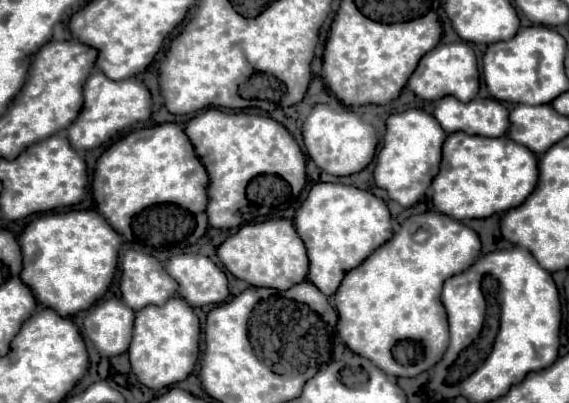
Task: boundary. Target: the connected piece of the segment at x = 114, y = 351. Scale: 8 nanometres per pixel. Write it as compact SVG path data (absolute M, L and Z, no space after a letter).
M116 298L102 300L88 310L88 314L84 318L84 336L88 336L92 340L92 344L100 356L106 356L106 358L118 356L118 354L126 352L126 348L130 344L132 322L134 322L134 310L126 308L126 304L122 300L116 300Z

